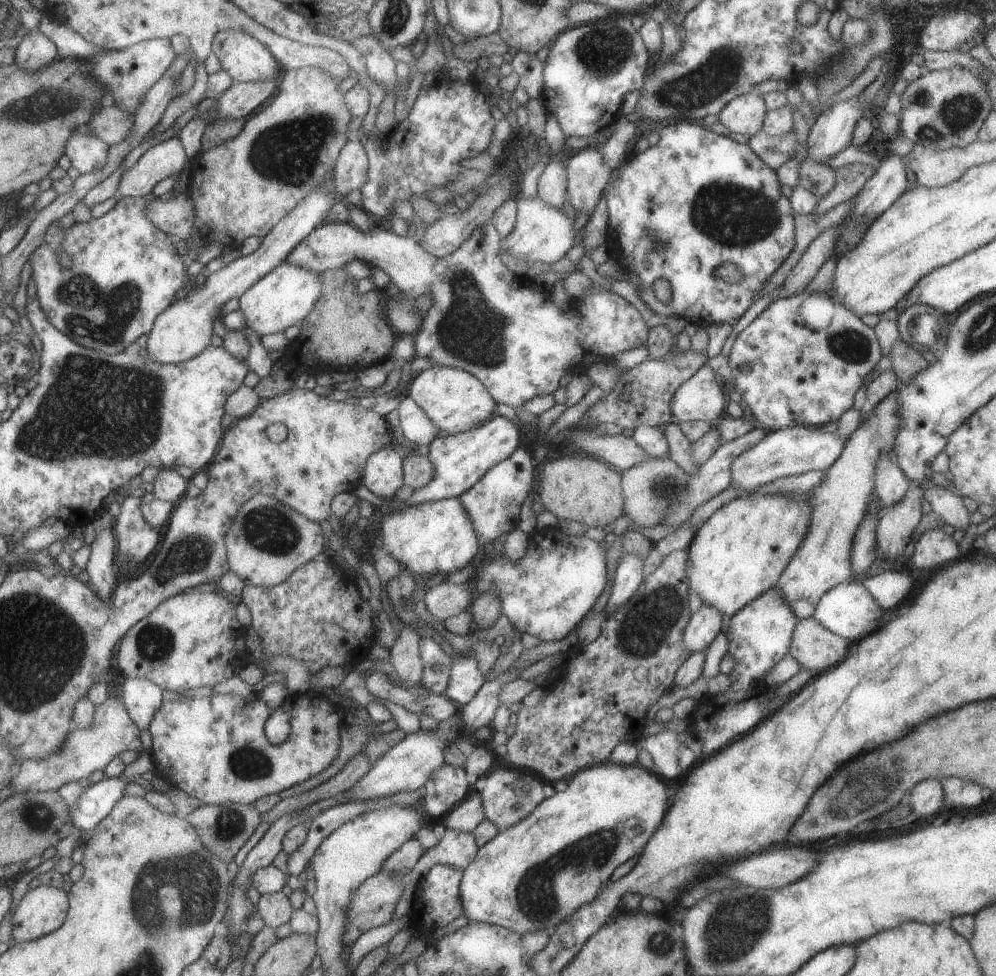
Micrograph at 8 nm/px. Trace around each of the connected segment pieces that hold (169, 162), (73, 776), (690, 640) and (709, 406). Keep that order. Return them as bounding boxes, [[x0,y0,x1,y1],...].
[[117,135,190,197],[9,696,143,794],[683,604,723,655],[671,362,726,422]]

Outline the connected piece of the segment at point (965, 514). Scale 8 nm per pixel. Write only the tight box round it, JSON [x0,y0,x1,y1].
[924,487,972,531]

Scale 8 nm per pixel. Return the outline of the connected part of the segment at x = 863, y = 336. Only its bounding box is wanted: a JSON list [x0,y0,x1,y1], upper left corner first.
[728,291,883,431]

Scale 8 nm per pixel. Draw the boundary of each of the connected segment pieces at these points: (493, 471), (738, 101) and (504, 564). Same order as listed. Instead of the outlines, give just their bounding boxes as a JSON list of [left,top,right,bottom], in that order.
[[458,447,536,546],[718,92,769,137],[471,527,608,641]]

